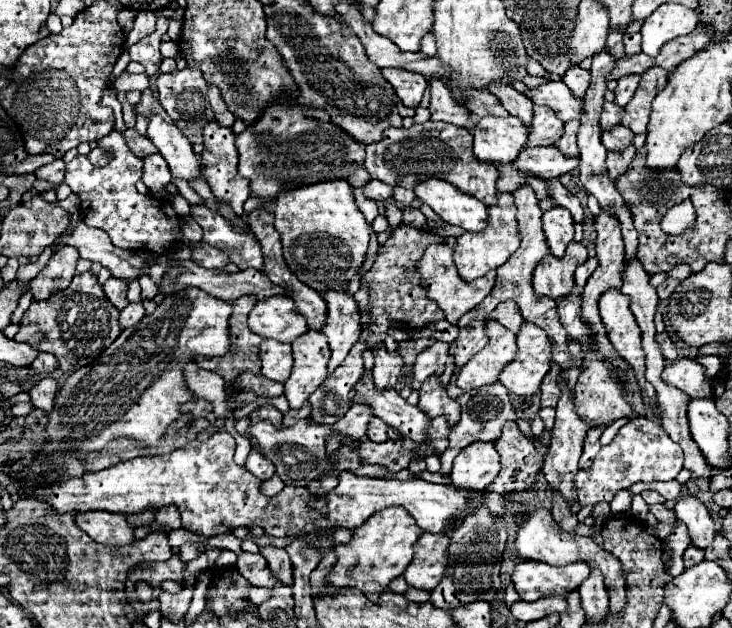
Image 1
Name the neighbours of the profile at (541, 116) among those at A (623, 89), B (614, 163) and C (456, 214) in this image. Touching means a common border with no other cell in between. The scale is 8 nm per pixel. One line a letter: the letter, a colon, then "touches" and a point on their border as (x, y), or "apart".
A: apart
B: apart
C: apart

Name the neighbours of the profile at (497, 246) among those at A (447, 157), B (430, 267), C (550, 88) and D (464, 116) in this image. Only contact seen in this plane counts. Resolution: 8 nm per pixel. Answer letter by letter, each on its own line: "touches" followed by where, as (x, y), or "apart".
A: touches (494, 201)
B: touches (459, 272)
C: apart
D: apart

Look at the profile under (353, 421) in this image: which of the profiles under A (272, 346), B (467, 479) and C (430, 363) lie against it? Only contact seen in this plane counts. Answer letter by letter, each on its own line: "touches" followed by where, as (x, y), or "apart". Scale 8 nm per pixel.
A: apart
B: apart
C: apart

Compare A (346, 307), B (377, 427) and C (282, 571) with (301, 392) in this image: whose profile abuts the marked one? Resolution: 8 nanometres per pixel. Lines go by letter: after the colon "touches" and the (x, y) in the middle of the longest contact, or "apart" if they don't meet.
A: touches (329, 349)
B: apart
C: apart

